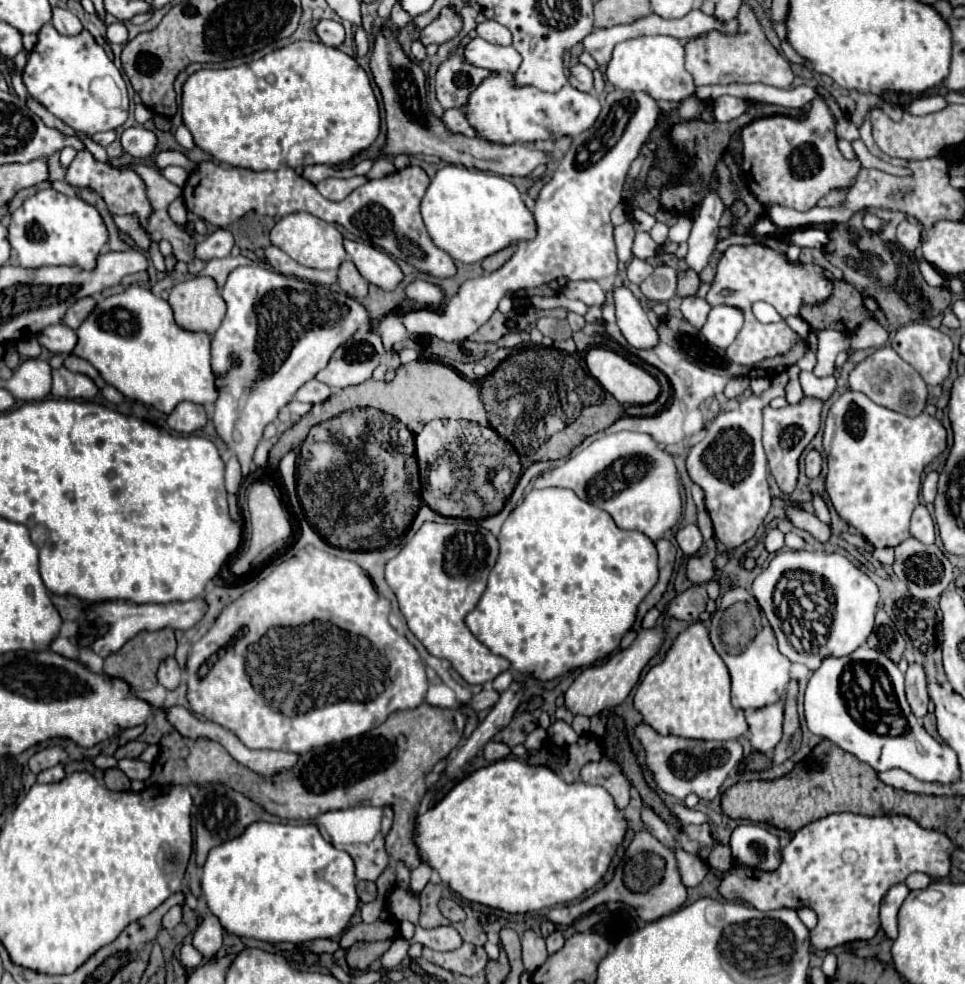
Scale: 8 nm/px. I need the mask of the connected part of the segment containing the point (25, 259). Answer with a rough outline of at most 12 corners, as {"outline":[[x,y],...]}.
{"outline":[[49,187],[13,211],[23,267],[95,267],[101,215]]}

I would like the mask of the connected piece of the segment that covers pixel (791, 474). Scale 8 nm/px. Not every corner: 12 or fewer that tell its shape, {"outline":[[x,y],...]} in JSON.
{"outline":[[821,399],[763,409],[763,447],[785,495],[819,431]]}

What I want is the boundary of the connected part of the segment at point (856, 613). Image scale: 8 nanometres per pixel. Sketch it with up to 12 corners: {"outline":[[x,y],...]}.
{"outline":[[779,551],[751,591],[813,671],[873,631],[879,589],[843,553]]}

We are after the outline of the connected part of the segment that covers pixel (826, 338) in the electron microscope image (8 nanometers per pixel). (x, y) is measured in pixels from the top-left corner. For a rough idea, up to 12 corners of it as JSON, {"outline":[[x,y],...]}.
{"outline":[[833,329],[815,331],[821,345],[813,373],[833,373],[835,357],[847,351],[847,335]]}

